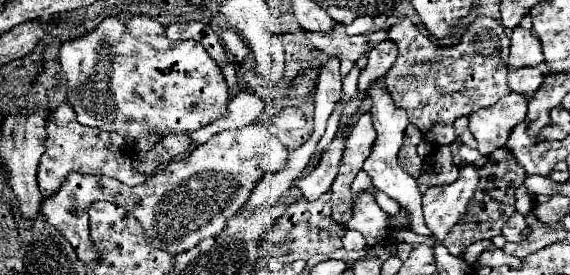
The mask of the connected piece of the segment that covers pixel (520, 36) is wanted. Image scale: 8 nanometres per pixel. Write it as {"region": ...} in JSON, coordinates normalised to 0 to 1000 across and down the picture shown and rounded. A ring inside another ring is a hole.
{"region":[[[904,102],[896,131],[896,196],[893,196],[893,262],[904,262],[911,247],[939,247],[953,225],[949,153],[942,131],[918,102]]]}

